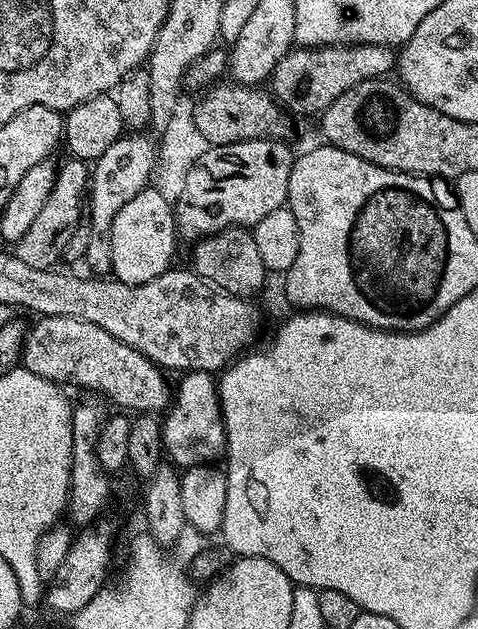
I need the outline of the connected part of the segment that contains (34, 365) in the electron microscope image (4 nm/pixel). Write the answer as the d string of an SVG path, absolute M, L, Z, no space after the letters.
M39 317L36 322L32 329L30 326L26 330L21 354L22 368L33 371L33 375L41 375L41 379L54 381L60 387L76 385L79 389L87 389L83 391L94 391L106 398L112 406L114 406L113 404L120 405L123 408L120 410L130 411L135 415L150 413L159 415L171 404L173 389L171 385L167 386L168 374L141 351L137 351L133 347L121 343L113 335L109 335L109 331L80 317Z

